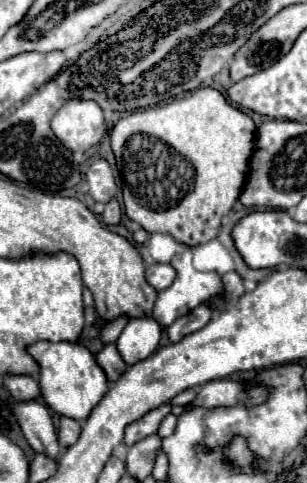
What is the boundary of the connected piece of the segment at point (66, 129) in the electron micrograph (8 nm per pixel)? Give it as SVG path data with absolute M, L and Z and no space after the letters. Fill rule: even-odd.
M74 99L52 119L52 131L70 151L88 151L106 133L104 115L96 101Z

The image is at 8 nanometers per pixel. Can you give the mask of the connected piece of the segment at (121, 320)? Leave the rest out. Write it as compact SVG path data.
M118 317L118 319L114 319L112 323L108 323L108 325L102 329L102 335L100 335L102 343L104 343L104 345L116 343L116 339L120 337L120 333L122 333L122 329L124 329L126 323L128 323L126 317Z

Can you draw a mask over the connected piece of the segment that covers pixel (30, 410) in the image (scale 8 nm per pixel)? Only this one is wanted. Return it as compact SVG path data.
M12 401L12 413L18 419L24 437L28 439L30 447L36 453L48 455L50 459L58 461L60 445L56 439L56 429L52 425L52 417L42 401L28 401L16 403Z

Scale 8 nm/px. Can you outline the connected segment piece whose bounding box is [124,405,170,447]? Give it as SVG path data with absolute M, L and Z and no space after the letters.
M160 405L152 411L148 411L144 417L140 417L138 421L130 423L126 427L126 435L124 435L124 443L128 447L132 447L134 443L138 443L140 439L148 437L148 435L154 435L158 431L158 425L160 421L170 413L170 405Z

